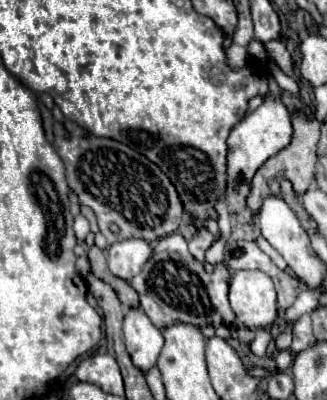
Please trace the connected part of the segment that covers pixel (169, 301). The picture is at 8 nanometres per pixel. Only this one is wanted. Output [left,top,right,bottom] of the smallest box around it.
[130,233,236,339]

